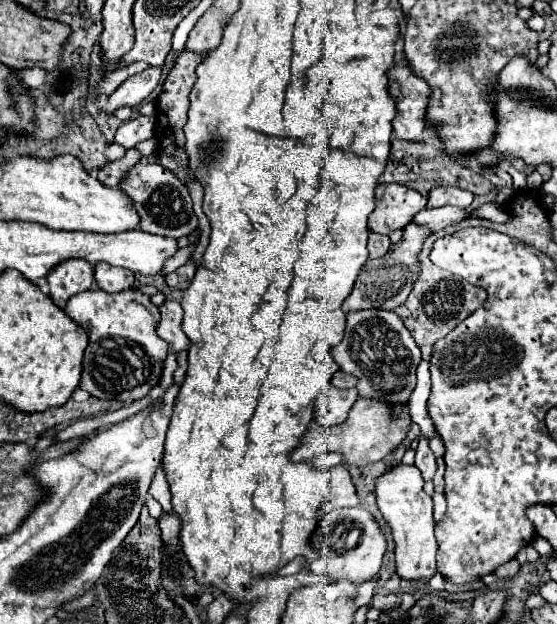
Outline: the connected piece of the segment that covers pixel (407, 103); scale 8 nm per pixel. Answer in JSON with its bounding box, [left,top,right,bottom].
[390,63,430,143]

